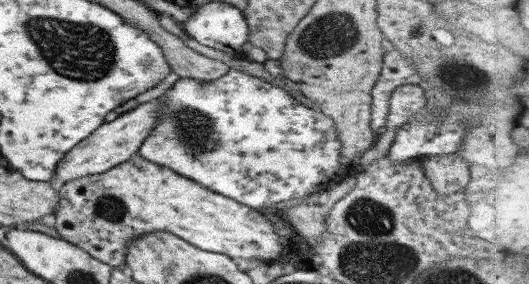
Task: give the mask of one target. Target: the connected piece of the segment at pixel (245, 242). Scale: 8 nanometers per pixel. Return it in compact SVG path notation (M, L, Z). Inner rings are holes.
M139 154L132 155L126 162L123 162L118 166L114 166L114 168L111 168L102 174L94 174L92 176L83 176L82 178L77 178L76 180L69 180L68 182L64 183L60 189L59 194L60 200L57 204L59 207L57 208L56 214L54 214L56 222L53 227L57 230L58 234L60 234L61 239L79 246L90 256L93 256L94 258L109 264L113 268L116 268L125 262L127 244L132 239L143 236L143 234L153 233L156 231L171 232L172 234L183 238L186 242L192 244L192 246L196 246L196 248L202 250L207 250L208 252L225 254L231 259L234 259L236 256L238 256L238 259L246 259L250 260L251 262L258 260L274 260L274 258L278 258L278 256L282 254L282 250L284 250L284 248L287 248L292 243L292 240L288 240L277 231L275 224L268 217L265 217L257 210L240 204L240 202L236 202L232 200L232 198L224 197L219 193L212 193L212 190L204 188L201 184L198 184L189 178L184 178L179 174L176 174L176 172L173 170L166 168L165 166L160 166L155 162L150 162Z

